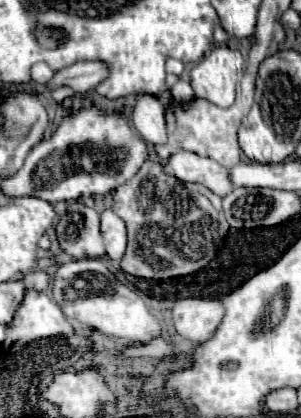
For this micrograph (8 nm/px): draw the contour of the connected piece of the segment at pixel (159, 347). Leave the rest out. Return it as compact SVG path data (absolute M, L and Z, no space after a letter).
M166 337L160 339L152 339L146 345L134 345L134 347L126 347L124 351L118 353L120 357L172 357L172 347L168 345Z

